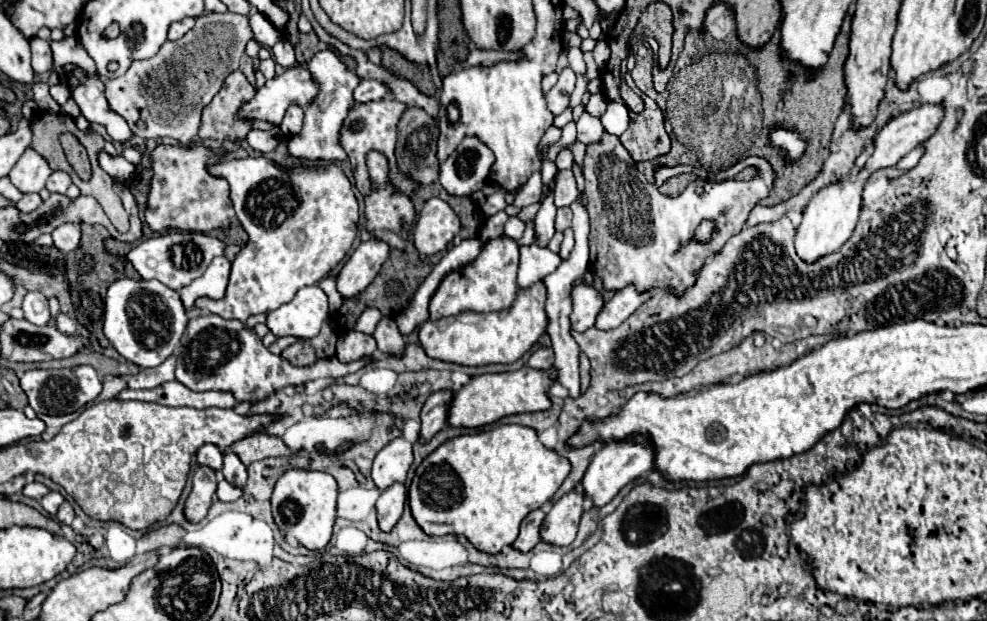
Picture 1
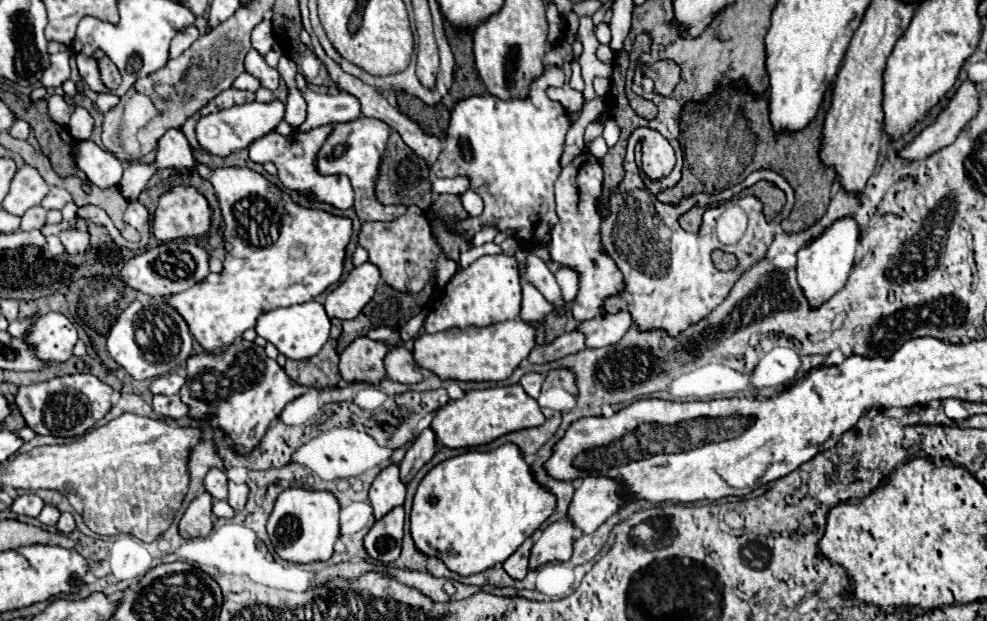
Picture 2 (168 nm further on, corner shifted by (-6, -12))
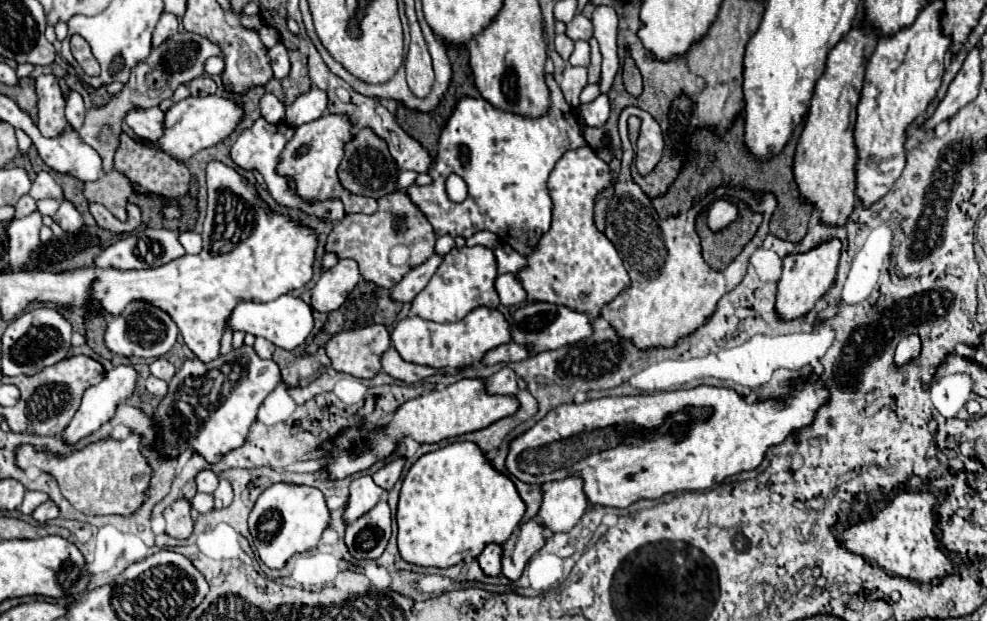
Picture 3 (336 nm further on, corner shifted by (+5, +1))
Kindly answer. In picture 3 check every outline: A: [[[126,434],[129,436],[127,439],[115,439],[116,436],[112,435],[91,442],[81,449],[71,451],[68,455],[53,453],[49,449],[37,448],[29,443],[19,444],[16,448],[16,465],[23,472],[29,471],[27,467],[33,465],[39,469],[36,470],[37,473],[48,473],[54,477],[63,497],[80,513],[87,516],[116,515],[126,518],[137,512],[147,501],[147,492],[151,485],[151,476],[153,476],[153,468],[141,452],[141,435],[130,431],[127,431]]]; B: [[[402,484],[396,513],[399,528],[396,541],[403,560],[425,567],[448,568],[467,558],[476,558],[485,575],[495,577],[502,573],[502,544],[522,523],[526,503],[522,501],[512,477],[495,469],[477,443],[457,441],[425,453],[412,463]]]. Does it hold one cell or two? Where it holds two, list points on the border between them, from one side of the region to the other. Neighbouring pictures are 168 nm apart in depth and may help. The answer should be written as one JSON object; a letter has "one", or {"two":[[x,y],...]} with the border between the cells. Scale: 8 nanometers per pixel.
{"A":"one","B":{"two":[[501,545],[497,542],[489,543],[476,558]]}}

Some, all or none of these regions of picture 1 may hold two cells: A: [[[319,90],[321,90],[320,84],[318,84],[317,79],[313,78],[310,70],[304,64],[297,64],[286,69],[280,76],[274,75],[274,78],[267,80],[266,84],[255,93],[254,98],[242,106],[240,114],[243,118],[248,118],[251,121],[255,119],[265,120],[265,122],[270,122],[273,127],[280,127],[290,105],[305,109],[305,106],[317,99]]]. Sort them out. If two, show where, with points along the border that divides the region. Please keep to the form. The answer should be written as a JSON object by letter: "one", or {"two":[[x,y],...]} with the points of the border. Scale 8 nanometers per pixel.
{"A":"one"}

